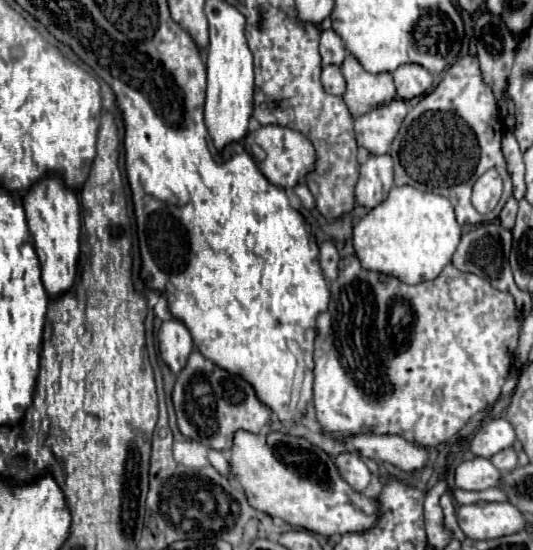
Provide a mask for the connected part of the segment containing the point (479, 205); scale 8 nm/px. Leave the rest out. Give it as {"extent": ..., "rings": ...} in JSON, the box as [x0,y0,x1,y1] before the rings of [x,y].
{"extent":[471,169,503,213],"rings":[[[495,169],[485,171],[473,185],[473,197],[471,197],[473,207],[479,213],[493,211],[501,197],[501,189],[503,189],[503,183],[501,183],[499,173]]]}

